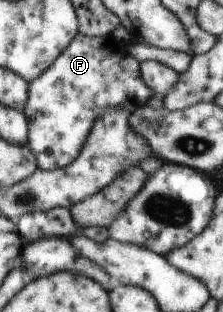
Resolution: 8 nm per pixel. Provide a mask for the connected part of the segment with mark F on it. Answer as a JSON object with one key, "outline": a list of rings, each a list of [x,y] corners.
{"outline":[[[78,33],[74,41],[58,55],[58,59],[32,83],[29,83],[28,100],[24,113],[28,118],[28,144],[40,170],[56,170],[67,167],[82,152],[83,145],[92,131],[94,121],[106,109],[126,109],[134,112],[146,106],[154,91],[144,83],[139,62],[130,57],[126,44],[113,40],[112,36],[86,36]]]}

